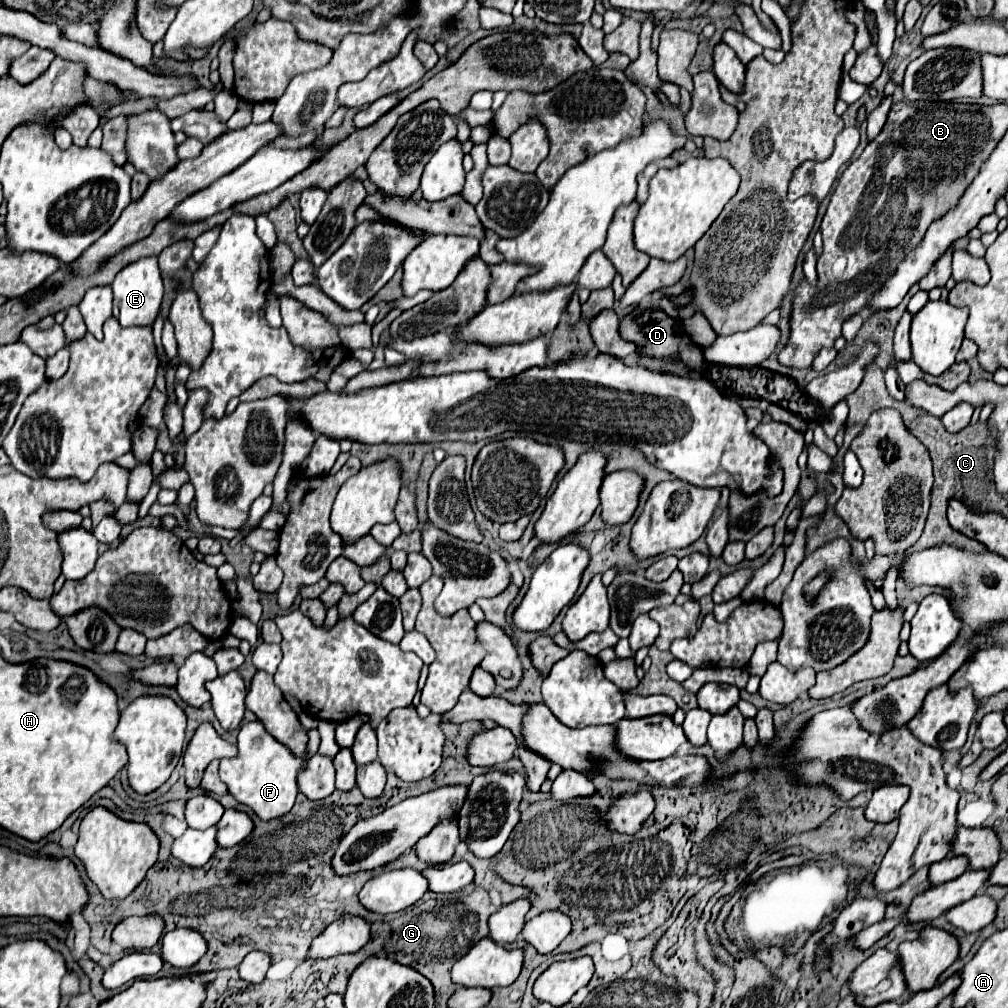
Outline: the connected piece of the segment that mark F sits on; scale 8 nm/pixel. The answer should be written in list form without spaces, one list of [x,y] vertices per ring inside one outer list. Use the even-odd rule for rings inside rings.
[[[256,722],[244,724],[238,732],[238,756],[220,760],[220,780],[228,792],[244,806],[248,806],[260,820],[274,820],[290,812],[298,794],[296,776],[302,760],[290,754],[290,750],[266,734],[264,726]]]

